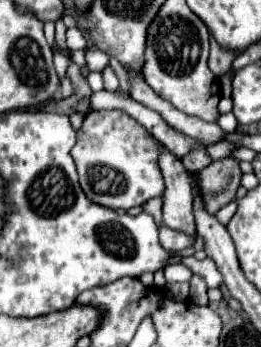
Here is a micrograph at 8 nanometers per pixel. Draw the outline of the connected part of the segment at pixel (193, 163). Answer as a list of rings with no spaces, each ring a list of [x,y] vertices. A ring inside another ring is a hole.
[[[194,149],[192,153],[188,153],[184,159],[182,159],[184,167],[188,167],[188,171],[200,171],[204,169],[206,165],[210,165],[210,157],[206,155],[206,149]]]

